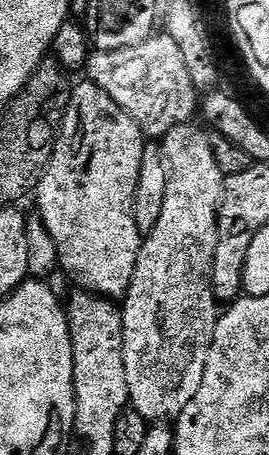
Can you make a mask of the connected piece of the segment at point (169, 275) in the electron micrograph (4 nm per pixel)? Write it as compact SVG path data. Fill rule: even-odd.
M195 124L178 126L164 134L161 139L161 153L163 161L169 167L161 220L157 220L154 230L144 237L133 280L121 302L129 406L151 424L178 419L185 404L189 404L189 400L197 396L197 388L201 388L201 380L205 376L207 353L217 321L217 299L211 277L213 256L217 252L219 201L223 198L225 177L221 168L217 168L210 137L206 133L203 135Z

